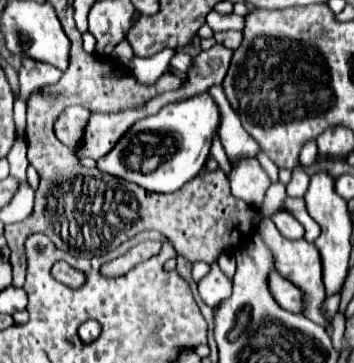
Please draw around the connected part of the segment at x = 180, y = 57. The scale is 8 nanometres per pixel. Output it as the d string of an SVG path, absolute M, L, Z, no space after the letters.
M176 52L174 58L172 58L172 64L174 64L178 76L180 78L186 78L188 76L188 70L192 68L192 56L186 54L186 52Z

